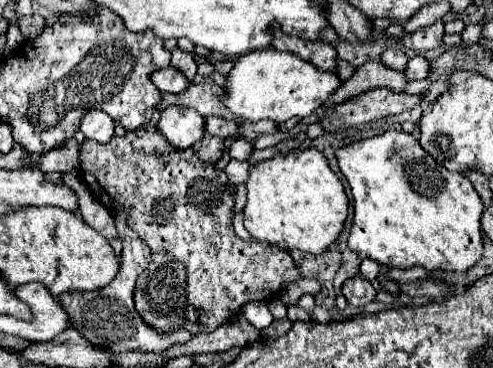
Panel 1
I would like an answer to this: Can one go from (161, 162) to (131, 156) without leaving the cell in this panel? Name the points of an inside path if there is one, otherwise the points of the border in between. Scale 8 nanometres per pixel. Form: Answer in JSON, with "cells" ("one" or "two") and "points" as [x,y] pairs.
{"cells":"one","points":[[151,166]]}

